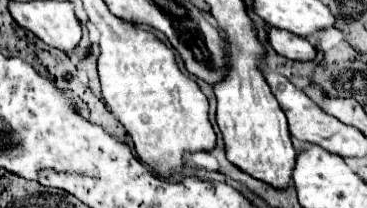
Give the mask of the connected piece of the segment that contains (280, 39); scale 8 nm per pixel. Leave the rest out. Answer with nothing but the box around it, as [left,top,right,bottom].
[270,27,316,61]

